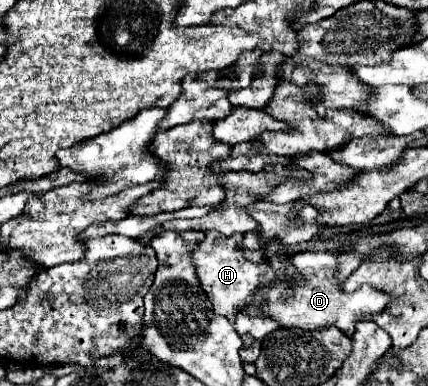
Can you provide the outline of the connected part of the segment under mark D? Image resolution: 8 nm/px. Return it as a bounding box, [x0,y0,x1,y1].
[263,251,391,337]

